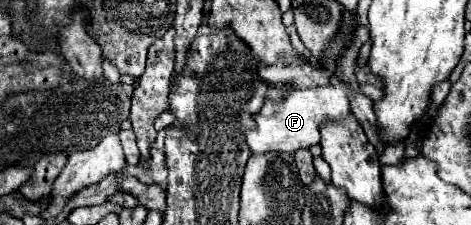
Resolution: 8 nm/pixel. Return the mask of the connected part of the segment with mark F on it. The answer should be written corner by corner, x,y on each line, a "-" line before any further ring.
333,76
331,84
327,86
311,86
311,88
295,88
281,100
265,100
263,108
253,114
255,128
245,130
245,142
253,154
265,154
265,152
287,152
293,154
301,148
309,148
313,144
319,144
319,124
323,120
333,118
345,118
351,114
349,108
349,84
337,80

